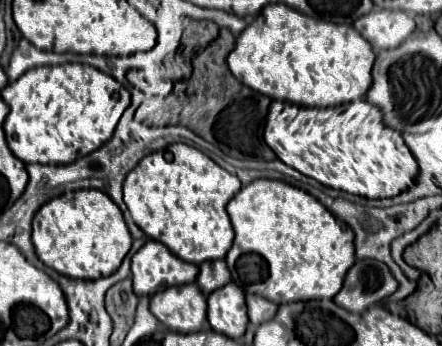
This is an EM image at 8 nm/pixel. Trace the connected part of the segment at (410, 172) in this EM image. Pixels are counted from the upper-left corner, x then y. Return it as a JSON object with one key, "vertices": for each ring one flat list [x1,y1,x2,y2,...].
{"vertices":[[363,99,345,103,339,107,329,107,329,109,309,109,309,107,301,107,293,103,273,101,267,115,265,143,277,153,277,157,283,163,319,181,321,185,355,193,361,197,369,197,369,199,395,197,403,193,405,189,415,185,415,179,419,173,417,159,405,145,403,135,397,133,395,129,389,129,381,119,381,111]]}

